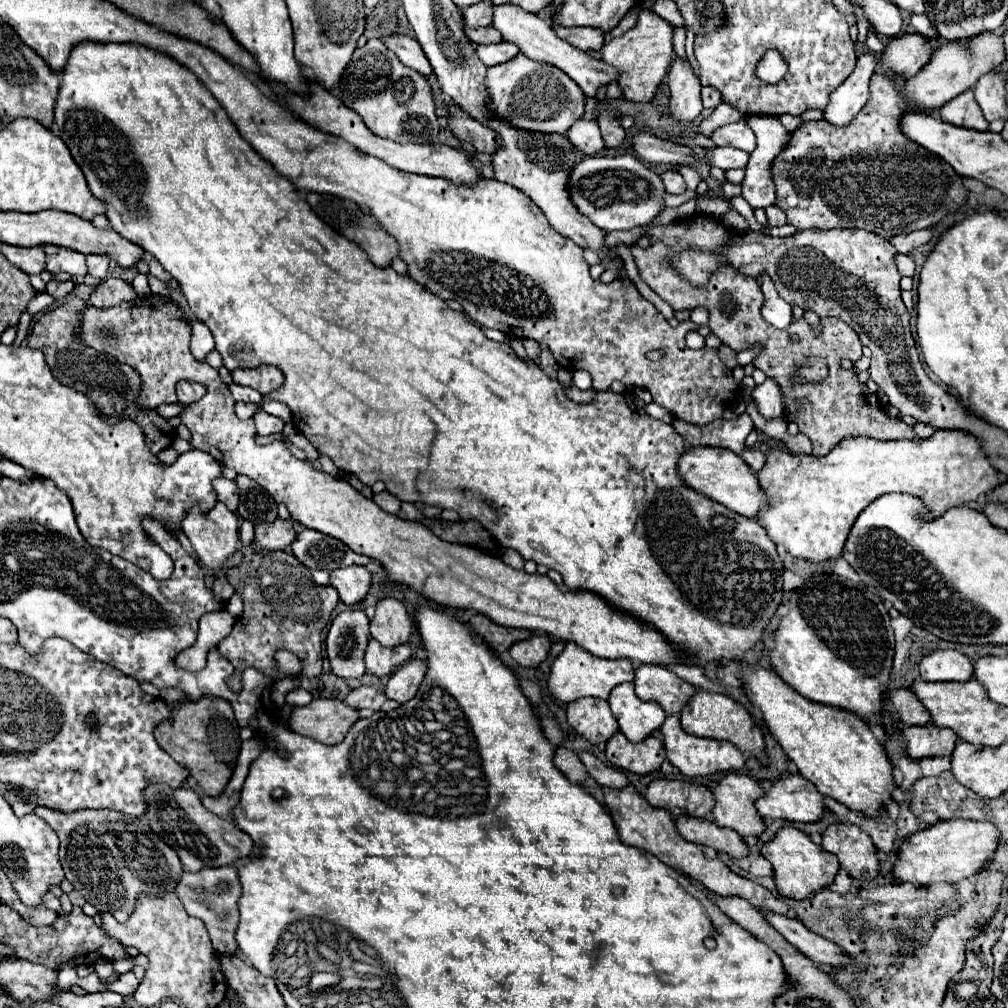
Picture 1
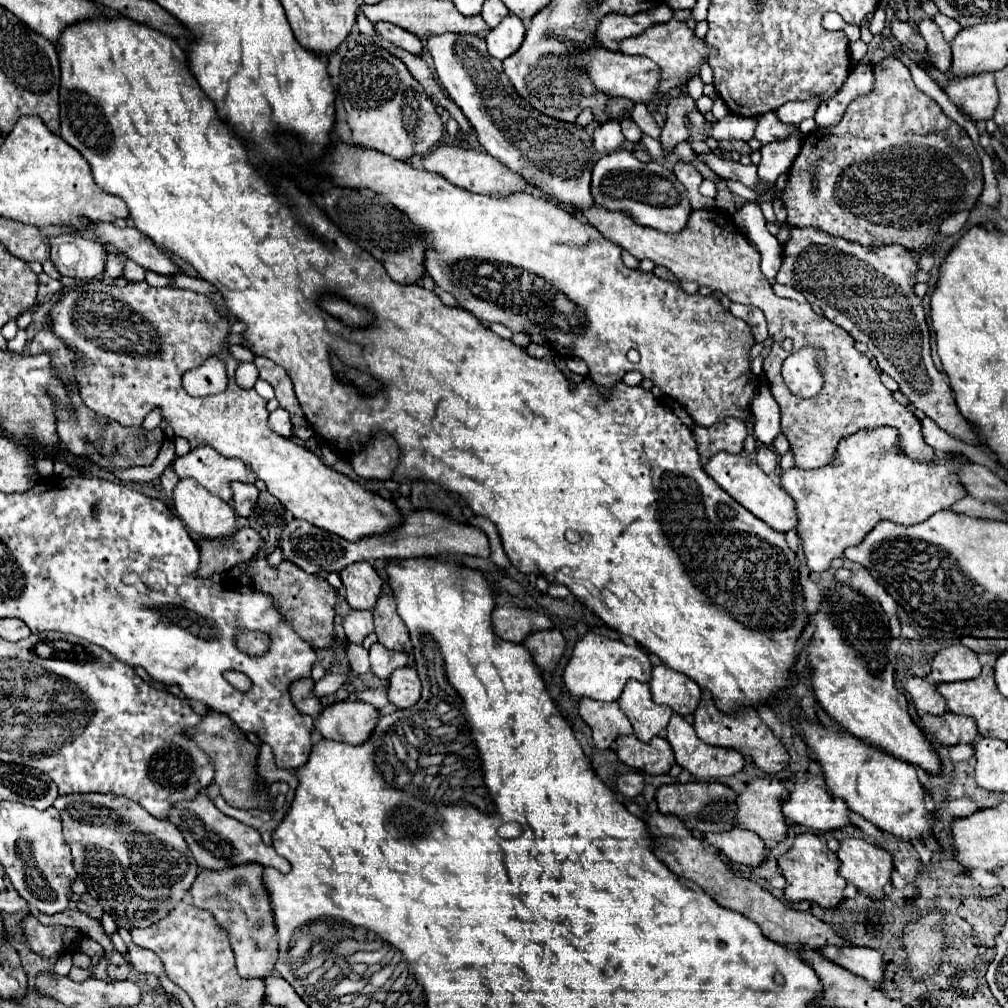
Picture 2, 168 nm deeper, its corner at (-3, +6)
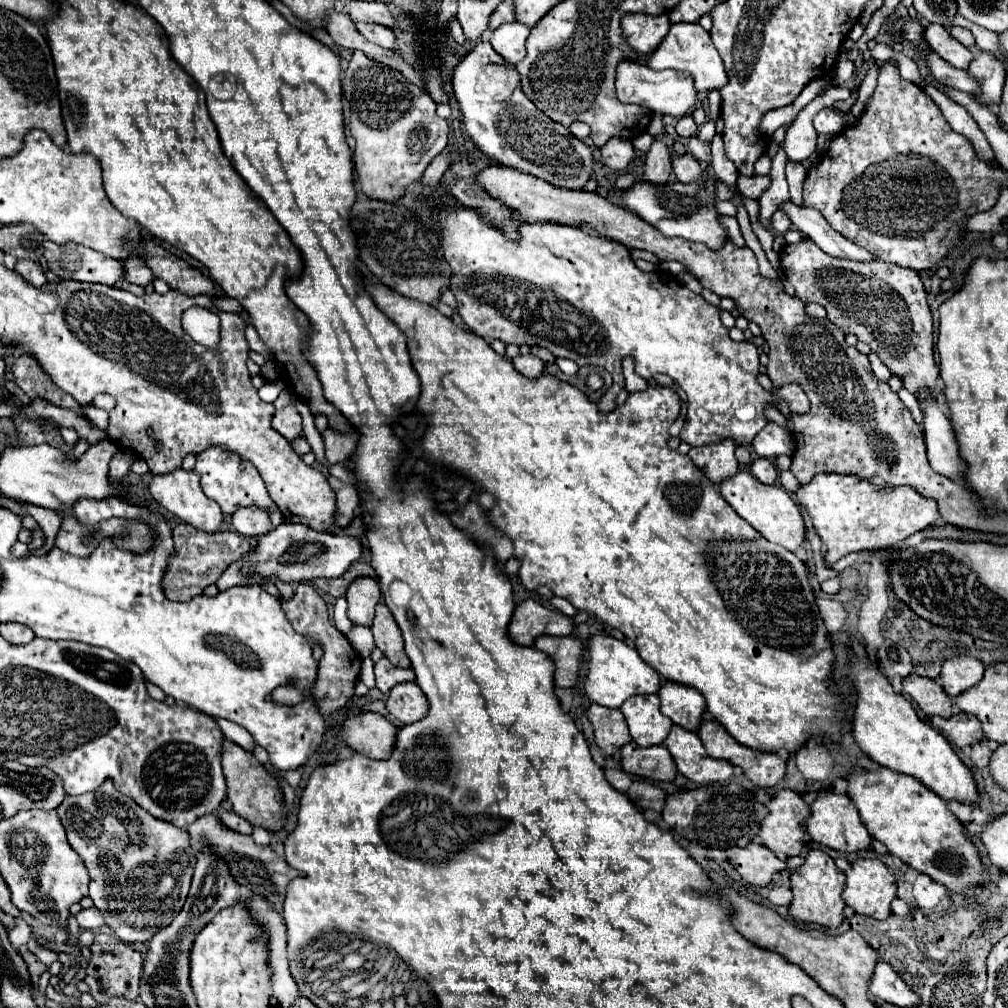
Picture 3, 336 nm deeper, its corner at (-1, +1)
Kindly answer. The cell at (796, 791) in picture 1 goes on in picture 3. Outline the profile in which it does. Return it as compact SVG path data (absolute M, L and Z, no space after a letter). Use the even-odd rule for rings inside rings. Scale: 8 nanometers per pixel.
M820 791L816 795L816 801L810 805L810 815L804 819L802 829L812 837L812 841L822 843L826 847L832 847L836 851L848 853L848 851L860 851L870 847L870 833L860 821L860 815L852 801L846 795L836 795L832 791Z

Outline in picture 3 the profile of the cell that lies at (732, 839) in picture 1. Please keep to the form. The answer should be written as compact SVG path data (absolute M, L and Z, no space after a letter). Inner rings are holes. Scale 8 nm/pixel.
M754 841L746 847L728 847L726 855L740 877L750 885L768 885L774 873L786 869L784 861L780 861L768 847Z

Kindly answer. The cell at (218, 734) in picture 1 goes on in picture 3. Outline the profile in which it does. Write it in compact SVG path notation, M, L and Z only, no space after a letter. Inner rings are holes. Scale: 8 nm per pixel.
M224 739L222 741L222 771L226 777L226 795L232 803L232 811L250 821L252 825L260 825L268 831L280 831L286 819L284 795L278 783L268 775L268 771L254 759L254 755L240 745Z

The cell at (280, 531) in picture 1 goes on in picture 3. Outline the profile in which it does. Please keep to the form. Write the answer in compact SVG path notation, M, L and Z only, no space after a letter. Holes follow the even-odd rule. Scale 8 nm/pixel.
M178 523L174 527L174 545L176 555L174 561L170 561L166 577L162 581L166 597L172 601L190 601L192 597L200 595L204 587L220 579L220 575L232 561L240 559L250 549L250 541L238 533L216 531L214 535L206 535L202 531L194 531L186 523Z

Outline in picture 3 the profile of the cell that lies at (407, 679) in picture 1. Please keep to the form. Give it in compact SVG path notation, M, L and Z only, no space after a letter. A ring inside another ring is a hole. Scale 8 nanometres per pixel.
M414 681L398 683L390 689L386 699L386 709L400 721L400 723L414 723L422 719L428 711L428 701L422 689Z

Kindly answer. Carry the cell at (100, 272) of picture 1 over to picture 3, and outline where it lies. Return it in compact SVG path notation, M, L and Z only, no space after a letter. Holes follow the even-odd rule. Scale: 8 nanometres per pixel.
M128 257L122 261L124 279L136 285L148 285L152 281L152 271L146 267L142 257Z

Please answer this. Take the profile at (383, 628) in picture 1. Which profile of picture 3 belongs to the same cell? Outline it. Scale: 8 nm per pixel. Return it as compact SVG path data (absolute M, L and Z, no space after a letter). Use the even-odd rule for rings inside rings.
M384 601L376 605L376 617L372 623L372 633L376 639L376 647L398 667L410 667L410 659L404 651L404 639L402 633L386 607Z

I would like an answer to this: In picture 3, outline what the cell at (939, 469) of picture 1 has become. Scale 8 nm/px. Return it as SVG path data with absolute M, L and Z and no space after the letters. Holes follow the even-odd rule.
M818 473L810 483L800 485L796 501L806 507L814 531L826 545L824 565L832 567L840 557L864 549L886 549L926 529L940 517L938 503L920 495L914 487L874 487L856 475Z

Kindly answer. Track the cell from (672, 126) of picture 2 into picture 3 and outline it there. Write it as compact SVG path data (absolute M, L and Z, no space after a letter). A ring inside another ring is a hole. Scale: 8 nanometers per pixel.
M654 141L648 155L646 155L646 165L644 165L644 179L652 183L664 183L672 171L670 165L670 147L664 141Z

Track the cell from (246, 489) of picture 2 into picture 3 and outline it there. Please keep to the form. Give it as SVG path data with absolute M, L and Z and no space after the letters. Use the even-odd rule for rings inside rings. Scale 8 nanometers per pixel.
M242 507L242 509L238 509L232 515L232 525L238 533L242 533L246 537L264 535L266 531L272 529L268 513L260 507Z

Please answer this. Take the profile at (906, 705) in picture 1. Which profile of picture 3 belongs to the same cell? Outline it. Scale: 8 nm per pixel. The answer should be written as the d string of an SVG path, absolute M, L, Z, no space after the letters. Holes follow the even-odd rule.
M912 673L904 679L902 685L904 693L908 693L926 715L938 715L944 719L952 715L952 699L942 691L942 687L934 679Z

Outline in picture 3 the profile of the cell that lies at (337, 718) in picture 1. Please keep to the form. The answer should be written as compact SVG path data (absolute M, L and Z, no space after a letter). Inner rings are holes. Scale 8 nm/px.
M360 713L350 715L342 729L342 741L356 753L362 753L370 759L386 759L390 747L394 747L394 731L398 731L390 721L378 713Z

